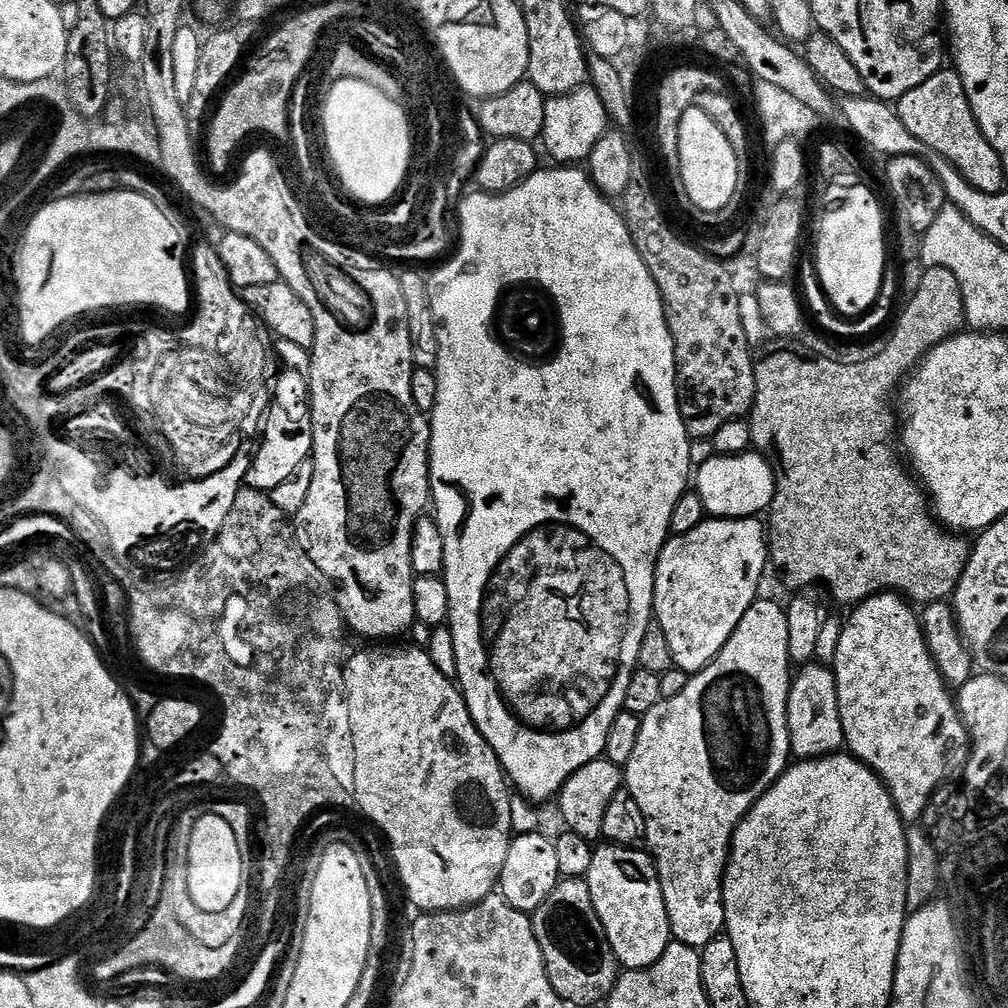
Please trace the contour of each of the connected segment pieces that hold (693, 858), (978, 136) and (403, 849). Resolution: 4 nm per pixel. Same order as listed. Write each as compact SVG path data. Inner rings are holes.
M757 599L755 604L746 610L742 622L738 622L738 630L730 634L730 642L722 646L711 664L701 672L695 673L692 680L677 696L669 695L660 701L654 710L647 712L640 721L638 746L634 746L634 754L630 754L630 762L623 765L626 791L638 802L642 814L646 818L647 851L656 862L658 878L662 882L662 898L666 898L666 914L670 918L670 930L675 943L685 944L694 949L706 947L715 936L724 932L724 871L728 865L728 855L732 849L732 835L742 822L742 818L756 805L758 798L766 794L778 782L778 778L790 766L792 755L792 735L788 729L788 689L792 687L793 673L788 673L790 661L788 657L789 631L785 605L775 604L772 600Z
M954 70L936 72L922 86L914 86L910 94L902 94L902 98L894 104L898 118L902 118L902 126L922 142L925 150L934 154L942 154L970 186L978 190L986 190L986 194L998 194L1005 191L1004 176L1006 170L1002 166L1002 158L998 158L998 150L986 142L986 134L978 126L974 118L974 110L970 110L970 98L966 98L966 86L962 78Z
M368 646L365 652L356 652L347 657L344 666L344 690L348 698L350 706L350 730L352 731L352 741L354 742L354 754L356 755L356 769L354 770L354 786L356 787L356 804L361 808L382 831L388 835L388 840L392 843L392 856L396 859L396 868L400 871L400 880L404 883L404 888L408 891L408 900L414 907L420 908L421 913L425 912L451 912L457 908L468 908L471 904L478 903L479 900L485 900L487 896L493 895L497 891L500 883L500 871L502 870L502 862L506 862L506 854L510 850L514 839L514 833L511 826L511 800L513 793L510 791L510 781L504 775L504 767L498 762L498 758L494 754L494 750L486 742L486 738L482 738L482 734L478 730L478 726L472 721L470 710L464 701L464 694L459 687L449 677L442 674L442 670L438 670L438 666L434 666L434 662L430 662L430 658L426 655L425 649L406 646L406 648L388 648L392 646Z

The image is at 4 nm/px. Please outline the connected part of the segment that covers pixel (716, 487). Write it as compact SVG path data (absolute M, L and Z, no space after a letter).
M752 450L734 456L714 455L705 465L695 469L694 490L702 498L704 511L709 517L759 517L772 506L776 493L776 473L763 455Z

